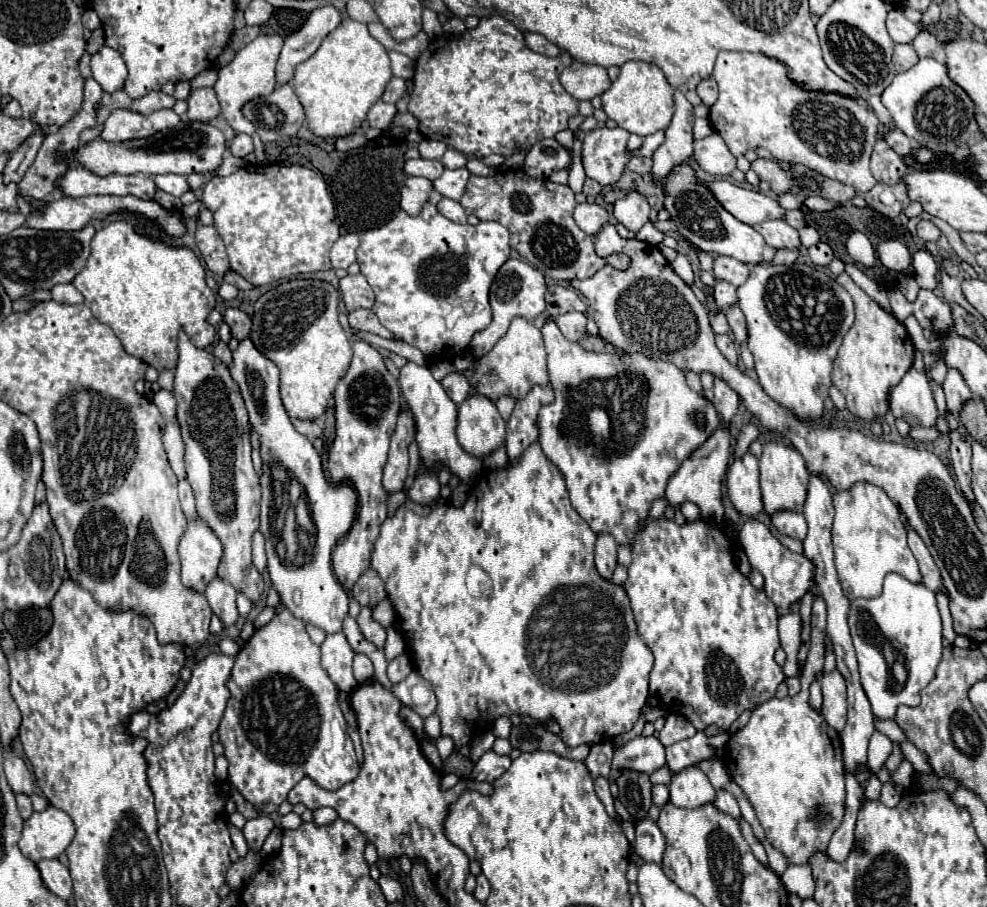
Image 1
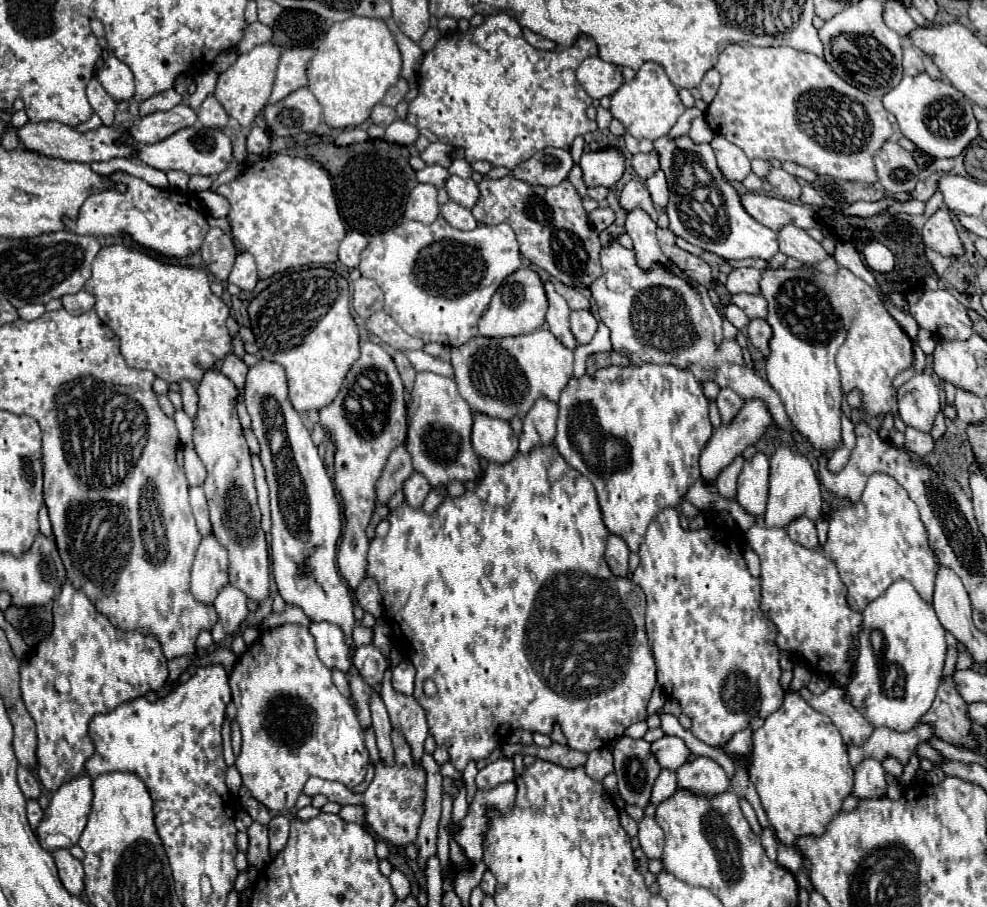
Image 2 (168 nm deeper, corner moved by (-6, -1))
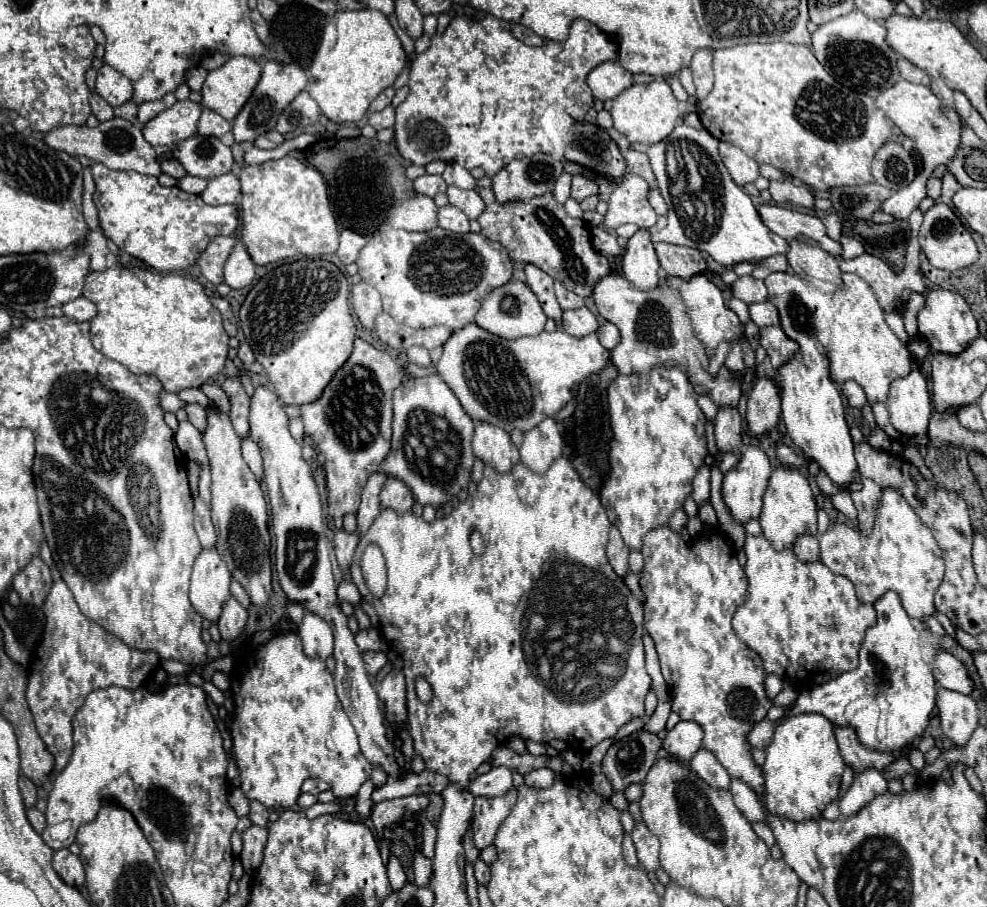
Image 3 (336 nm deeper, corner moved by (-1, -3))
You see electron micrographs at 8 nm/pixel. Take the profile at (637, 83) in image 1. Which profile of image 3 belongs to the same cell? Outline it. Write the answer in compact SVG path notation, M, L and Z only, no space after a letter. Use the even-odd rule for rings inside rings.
M657 77L655 81L651 81L647 85L635 83L629 89L625 89L621 95L617 95L613 99L611 115L613 115L613 127L619 133L623 133L629 143L639 141L639 143L653 145L653 143L659 143L661 139L665 139L675 129L675 123L679 119L679 101L673 97L667 81Z

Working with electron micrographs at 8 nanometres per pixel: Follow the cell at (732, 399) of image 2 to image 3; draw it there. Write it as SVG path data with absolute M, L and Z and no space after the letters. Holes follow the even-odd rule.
M723 407L719 409L715 421L715 439L717 439L717 449L721 453L725 451L737 451L741 433L743 433L743 419L735 407Z

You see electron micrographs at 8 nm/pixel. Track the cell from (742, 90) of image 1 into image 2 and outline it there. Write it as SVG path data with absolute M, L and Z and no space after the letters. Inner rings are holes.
M728 45L720 53L714 67L718 69L722 83L704 117L712 131L720 133L730 143L736 143L748 155L748 159L760 157L778 159L782 163L792 161L812 169L816 175L830 175L844 181L878 181L872 157L880 153L880 147L892 135L888 111L878 97L872 97L842 81L824 59L792 47Z

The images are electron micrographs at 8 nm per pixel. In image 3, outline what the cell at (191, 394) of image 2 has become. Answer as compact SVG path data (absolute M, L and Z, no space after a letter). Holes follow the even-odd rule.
M187 405L185 411L187 411L187 419L189 419L199 431L203 431L205 425L207 425L207 413L205 413L205 409L203 409L201 405Z

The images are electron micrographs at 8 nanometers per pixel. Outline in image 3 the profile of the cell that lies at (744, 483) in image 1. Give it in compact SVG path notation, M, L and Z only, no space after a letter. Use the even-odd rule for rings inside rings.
M747 447L737 467L723 477L723 499L739 523L759 519L763 493L771 475L769 457L759 447Z

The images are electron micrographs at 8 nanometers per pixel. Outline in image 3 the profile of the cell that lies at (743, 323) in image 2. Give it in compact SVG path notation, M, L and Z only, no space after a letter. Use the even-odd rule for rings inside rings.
M731 299L731 301L729 301L729 309L731 309L733 313L737 313L741 325L745 325L745 323L749 321L749 311L747 311L747 305L745 305L743 301L739 301L739 299Z

